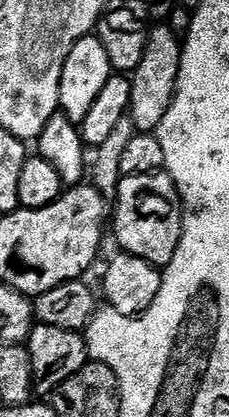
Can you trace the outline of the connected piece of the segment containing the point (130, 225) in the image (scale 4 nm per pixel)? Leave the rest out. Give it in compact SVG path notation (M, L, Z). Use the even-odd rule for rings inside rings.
M165 171L124 177L113 201L113 225L114 221L115 237L122 252L145 259L150 265L166 267L183 234L183 200L173 179Z

